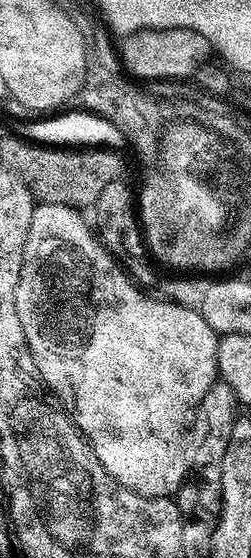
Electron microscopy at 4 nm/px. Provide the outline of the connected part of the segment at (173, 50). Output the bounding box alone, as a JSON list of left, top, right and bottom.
[121,28,213,82]

